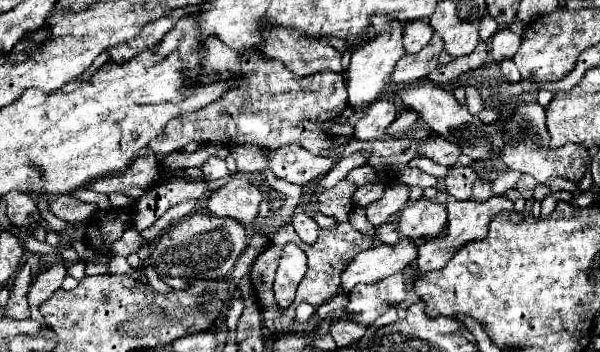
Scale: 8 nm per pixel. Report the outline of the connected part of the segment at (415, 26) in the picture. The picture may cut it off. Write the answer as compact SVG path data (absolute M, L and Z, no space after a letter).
M410 22L404 26L404 48L406 52L418 52L432 36L432 28L428 22Z

